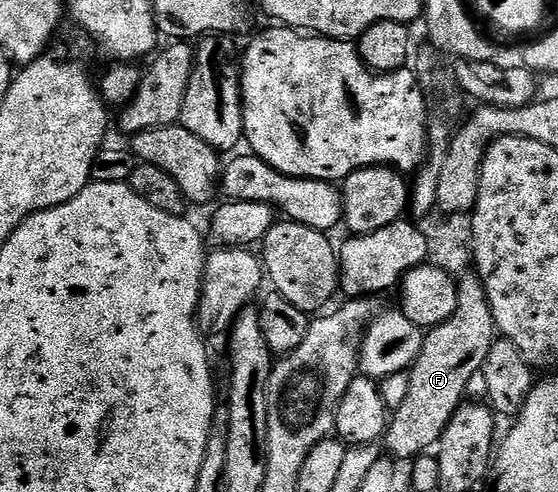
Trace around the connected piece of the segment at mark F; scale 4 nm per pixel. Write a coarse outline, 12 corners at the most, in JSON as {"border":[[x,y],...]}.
{"border":[[479,277],[425,334],[382,447],[439,444],[498,338]]}

